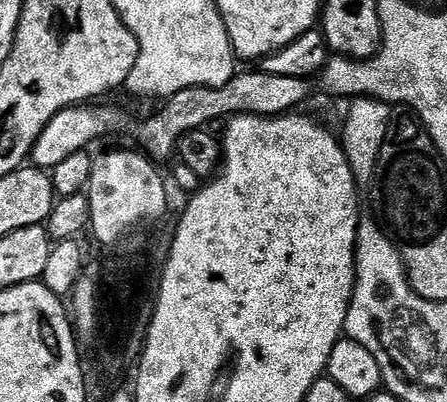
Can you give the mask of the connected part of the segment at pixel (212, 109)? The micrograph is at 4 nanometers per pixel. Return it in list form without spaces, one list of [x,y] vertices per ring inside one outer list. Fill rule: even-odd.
[[[258,72],[258,74],[234,73],[233,79],[223,84],[217,90],[209,86],[196,86],[187,88],[183,92],[174,94],[164,103],[165,106],[154,118],[149,118],[137,130],[137,138],[141,141],[140,149],[150,159],[165,158],[176,151],[177,143],[184,134],[190,134],[192,130],[200,130],[208,127],[208,122],[216,118],[224,119],[226,116],[238,114],[252,114],[254,116],[280,116],[292,111],[305,98],[306,79],[284,78]]]

